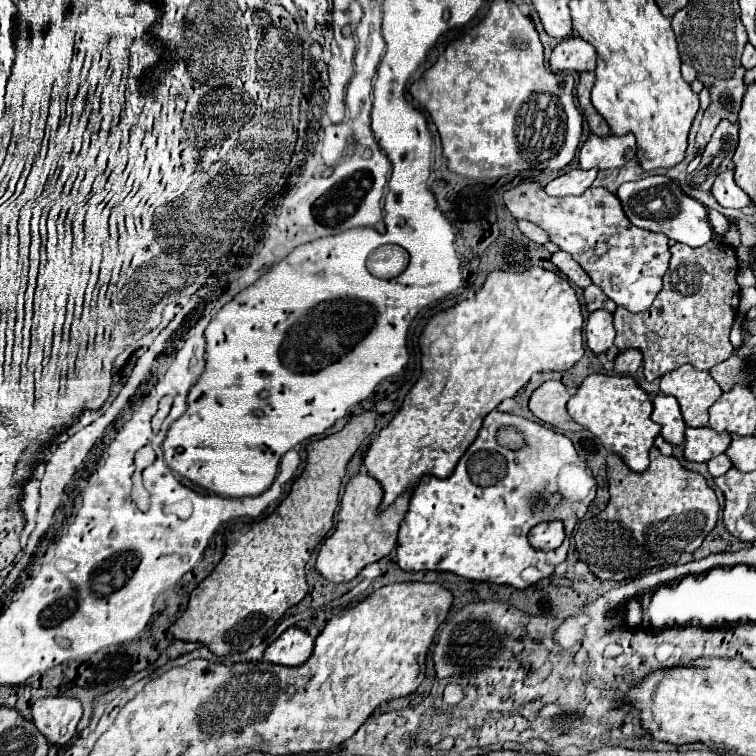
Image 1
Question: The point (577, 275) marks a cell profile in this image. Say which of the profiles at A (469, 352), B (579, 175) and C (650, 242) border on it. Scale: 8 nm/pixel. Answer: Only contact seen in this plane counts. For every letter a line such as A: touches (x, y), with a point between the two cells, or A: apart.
A: touches (567, 279)
B: apart
C: touches (578, 264)

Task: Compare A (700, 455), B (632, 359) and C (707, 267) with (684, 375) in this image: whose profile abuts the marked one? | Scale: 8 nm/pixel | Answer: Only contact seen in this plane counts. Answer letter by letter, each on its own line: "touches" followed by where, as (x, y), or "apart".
A: touches (696, 427)
B: apart
C: touches (683, 364)

